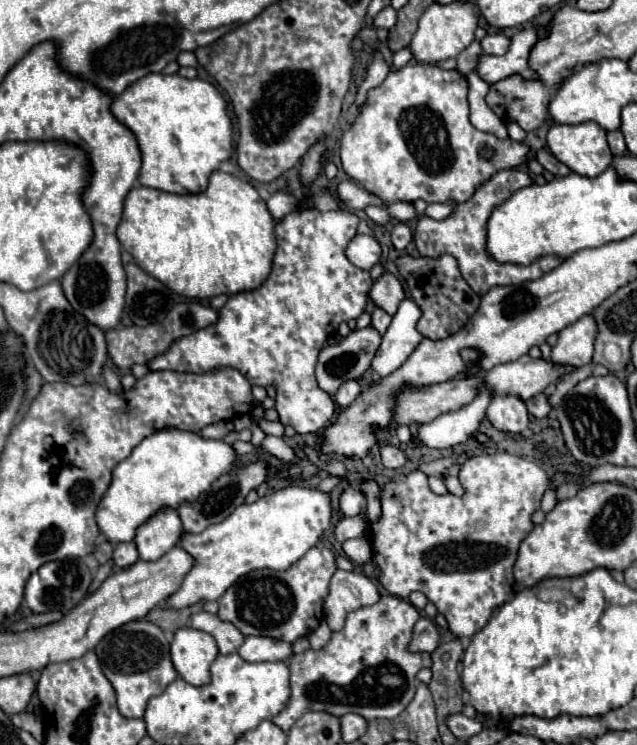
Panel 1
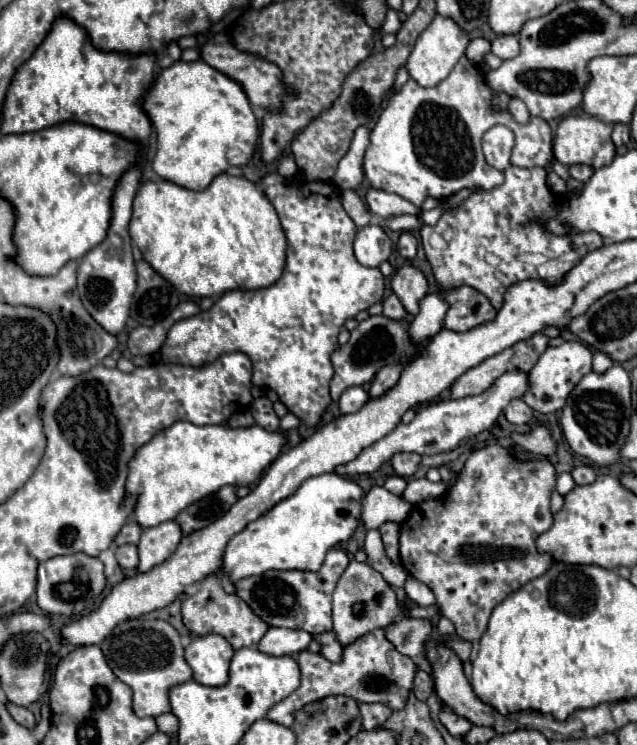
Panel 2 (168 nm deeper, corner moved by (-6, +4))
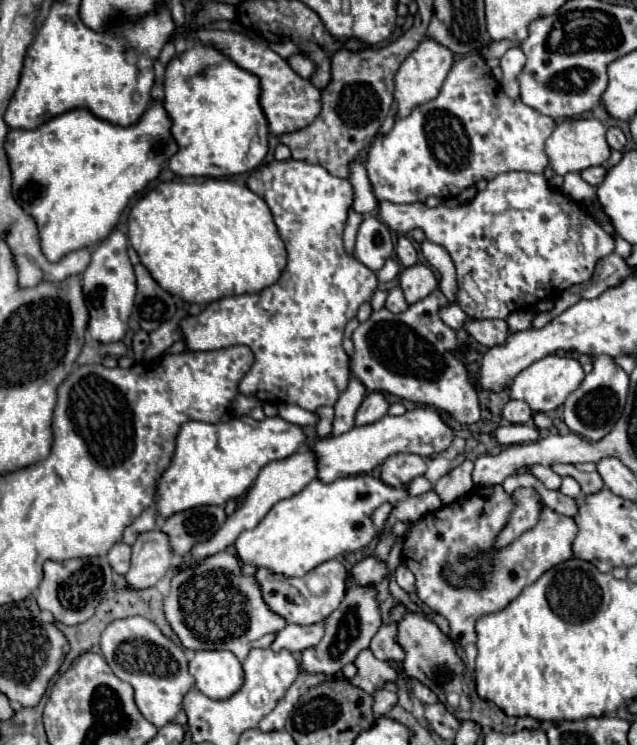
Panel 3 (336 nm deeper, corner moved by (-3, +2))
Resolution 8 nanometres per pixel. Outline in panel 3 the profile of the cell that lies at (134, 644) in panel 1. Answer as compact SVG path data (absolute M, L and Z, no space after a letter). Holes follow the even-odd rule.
M132 616L114 620L102 632L100 650L112 672L120 680L132 684L136 706L146 720L150 720L158 728L174 720L174 716L182 710L184 694L194 688L194 678L188 672L188 660L182 648L170 642L154 622L142 616Z

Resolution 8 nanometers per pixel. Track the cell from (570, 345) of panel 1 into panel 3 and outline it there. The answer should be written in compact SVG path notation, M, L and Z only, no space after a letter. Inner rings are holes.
M546 356L534 364L530 364L526 370L522 370L510 384L510 398L512 400L524 400L534 412L550 412L562 406L566 396L574 392L584 378L584 370L576 358L570 356Z

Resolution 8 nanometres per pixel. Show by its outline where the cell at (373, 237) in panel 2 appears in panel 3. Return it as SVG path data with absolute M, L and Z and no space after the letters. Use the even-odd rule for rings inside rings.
M366 216L358 228L356 258L370 270L378 272L384 262L392 256L392 252L394 244L388 226L376 216Z

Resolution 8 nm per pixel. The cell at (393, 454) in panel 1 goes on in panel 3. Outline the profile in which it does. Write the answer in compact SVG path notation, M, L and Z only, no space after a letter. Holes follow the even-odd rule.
M394 454L380 466L380 480L394 488L404 488L422 474L426 474L426 460L418 454Z

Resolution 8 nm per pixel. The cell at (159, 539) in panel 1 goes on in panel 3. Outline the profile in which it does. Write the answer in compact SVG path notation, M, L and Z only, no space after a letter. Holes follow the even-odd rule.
M160 530L140 534L132 546L132 562L126 582L134 590L156 586L172 570L172 550L168 536Z

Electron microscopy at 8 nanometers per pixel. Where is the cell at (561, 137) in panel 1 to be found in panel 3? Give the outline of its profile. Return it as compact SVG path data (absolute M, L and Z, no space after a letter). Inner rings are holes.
M580 118L580 120L564 120L560 122L552 136L546 140L546 156L550 160L550 166L556 174L564 176L568 172L582 172L590 166L602 166L610 158L610 146L606 142L606 128L596 118Z

